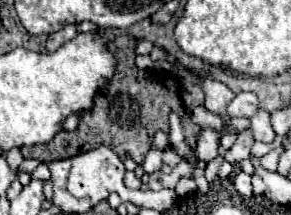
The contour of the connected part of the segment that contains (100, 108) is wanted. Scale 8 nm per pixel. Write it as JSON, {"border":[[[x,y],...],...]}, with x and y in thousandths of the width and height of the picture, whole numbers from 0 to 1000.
{"border":[[[419,158],[399,186],[385,186],[371,205],[371,223],[392,242],[405,298],[399,298],[399,344],[378,372],[378,391],[364,400],[364,419],[344,419],[323,456],[323,493],[309,521],[296,521],[289,540],[275,540],[268,595],[261,614],[234,623],[192,623],[179,660],[158,670],[124,670],[124,679],[82,679],[76,688],[76,726],[82,735],[131,735],[151,753],[179,753],[179,744],[213,744],[213,735],[241,735],[254,716],[275,707],[302,707],[309,688],[337,688],[351,679],[378,679],[392,688],[392,707],[405,707],[412,744],[454,735],[467,753],[488,753],[502,707],[515,698],[515,660],[529,614],[557,605],[557,614],[584,614],[584,577],[577,577],[577,530],[584,521],[612,521],[625,540],[625,586],[632,586],[632,633],[639,633],[639,670],[667,679],[674,670],[674,623],[694,605],[687,586],[674,586],[632,484],[619,456],[619,391],[605,372],[598,344],[584,335],[536,335],[522,326],[522,363],[495,335],[467,316],[467,363],[460,363],[460,260],[467,260],[467,177],[447,158]]]}

